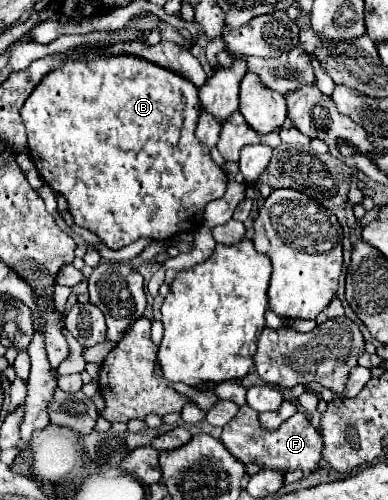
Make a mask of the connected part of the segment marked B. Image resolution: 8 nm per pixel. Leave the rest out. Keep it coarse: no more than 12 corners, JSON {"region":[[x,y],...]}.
{"region":[[100,48],[20,112],[112,250],[202,226],[226,174],[198,88]]}

